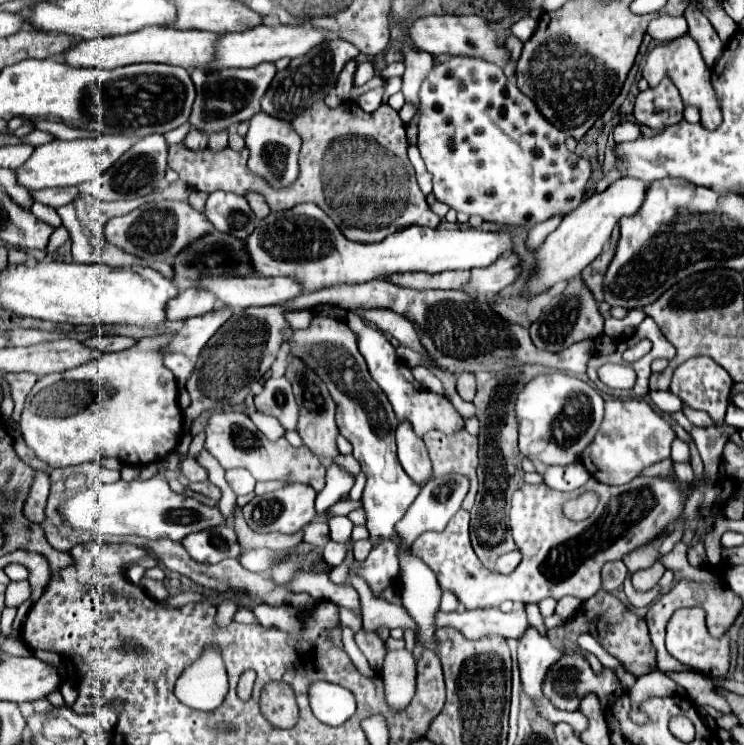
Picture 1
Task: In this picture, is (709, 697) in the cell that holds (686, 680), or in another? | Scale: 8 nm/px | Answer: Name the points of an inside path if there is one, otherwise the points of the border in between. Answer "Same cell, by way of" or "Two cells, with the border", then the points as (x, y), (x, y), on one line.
Same cell, by way of (701, 685)

